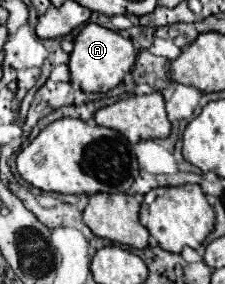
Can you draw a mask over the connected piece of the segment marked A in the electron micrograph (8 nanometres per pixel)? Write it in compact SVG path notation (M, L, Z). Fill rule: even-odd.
M86 24L74 38L74 50L70 54L70 82L78 84L84 92L108 92L116 88L126 72L136 62L136 48L120 32L112 32L98 24Z

